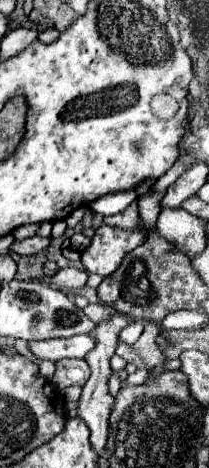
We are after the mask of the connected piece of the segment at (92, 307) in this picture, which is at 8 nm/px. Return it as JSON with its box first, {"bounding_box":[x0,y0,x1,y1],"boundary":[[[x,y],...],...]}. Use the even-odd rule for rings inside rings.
{"bounding_box":[84,303,112,323],"boundary":[[[88,303],[88,305],[84,307],[84,313],[86,313],[94,323],[98,323],[98,321],[110,317],[112,309],[110,309],[108,305],[104,305],[104,303]]]}

